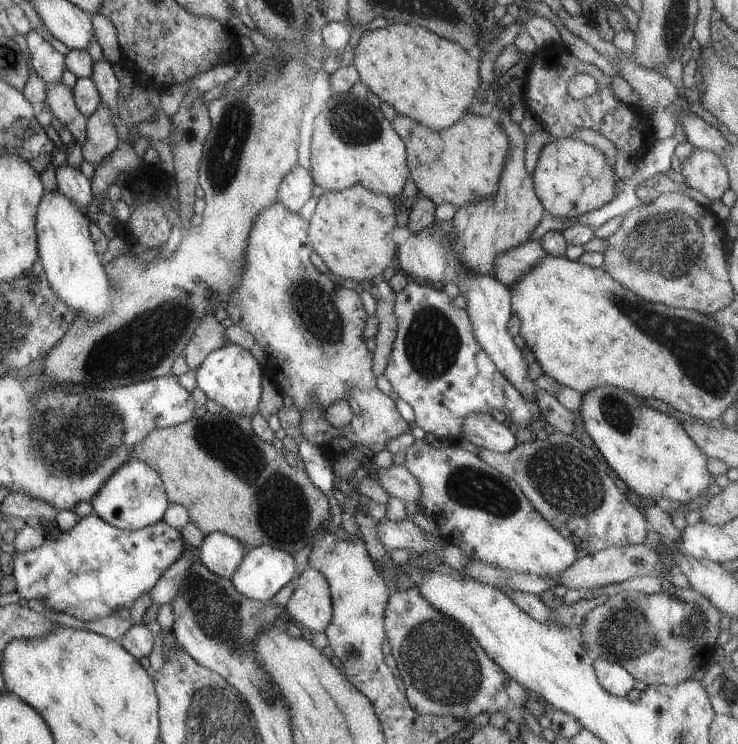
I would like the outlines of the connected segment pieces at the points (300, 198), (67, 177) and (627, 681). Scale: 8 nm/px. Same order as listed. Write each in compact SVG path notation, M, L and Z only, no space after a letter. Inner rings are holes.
M299 162L290 168L278 188L279 202L290 212L299 212L304 203L313 196L314 179L311 172Z
M69 163L58 166L55 170L57 190L64 192L64 196L68 196L70 200L74 200L74 204L86 213L86 208L92 200L93 190L91 182L82 174L80 168L72 168Z
M595 658L593 664L598 682L606 692L624 698L634 689L634 678L619 664L598 658Z

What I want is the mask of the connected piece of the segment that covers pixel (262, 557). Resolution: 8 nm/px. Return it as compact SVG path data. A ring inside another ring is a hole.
M264 544L247 551L231 581L246 598L270 602L283 586L297 577L296 568L291 554Z

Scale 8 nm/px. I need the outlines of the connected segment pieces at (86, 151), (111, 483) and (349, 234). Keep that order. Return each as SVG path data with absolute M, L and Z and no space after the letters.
M100 100L100 106L98 106L96 112L92 116L87 117L86 136L86 144L82 146L83 159L88 160L95 167L100 166L106 158L110 158L112 152L116 150L116 146L119 144L118 132L116 132L114 124L112 124L112 114L110 114L108 106L102 104L102 100Z
M132 457L102 484L102 488L94 494L90 503L95 514L108 524L122 530L133 531L162 521L170 502L159 472L142 460Z
M358 183L338 191L324 191L324 194L318 198L309 220L307 234L313 250L335 275L338 274L344 279L352 278L360 283L374 276L382 275L386 268L392 266L398 246L392 238L392 231L396 226L394 202L386 195L373 193Z

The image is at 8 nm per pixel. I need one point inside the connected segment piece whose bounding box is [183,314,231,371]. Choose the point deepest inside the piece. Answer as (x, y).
(208, 335)

